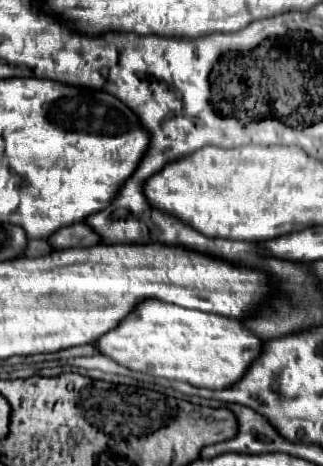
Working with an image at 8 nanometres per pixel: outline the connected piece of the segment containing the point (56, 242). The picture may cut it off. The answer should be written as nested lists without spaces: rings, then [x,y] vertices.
[[[74,223],[66,229],[58,229],[54,237],[48,239],[48,243],[54,249],[66,249],[66,247],[90,247],[100,243],[100,237],[84,223]]]

